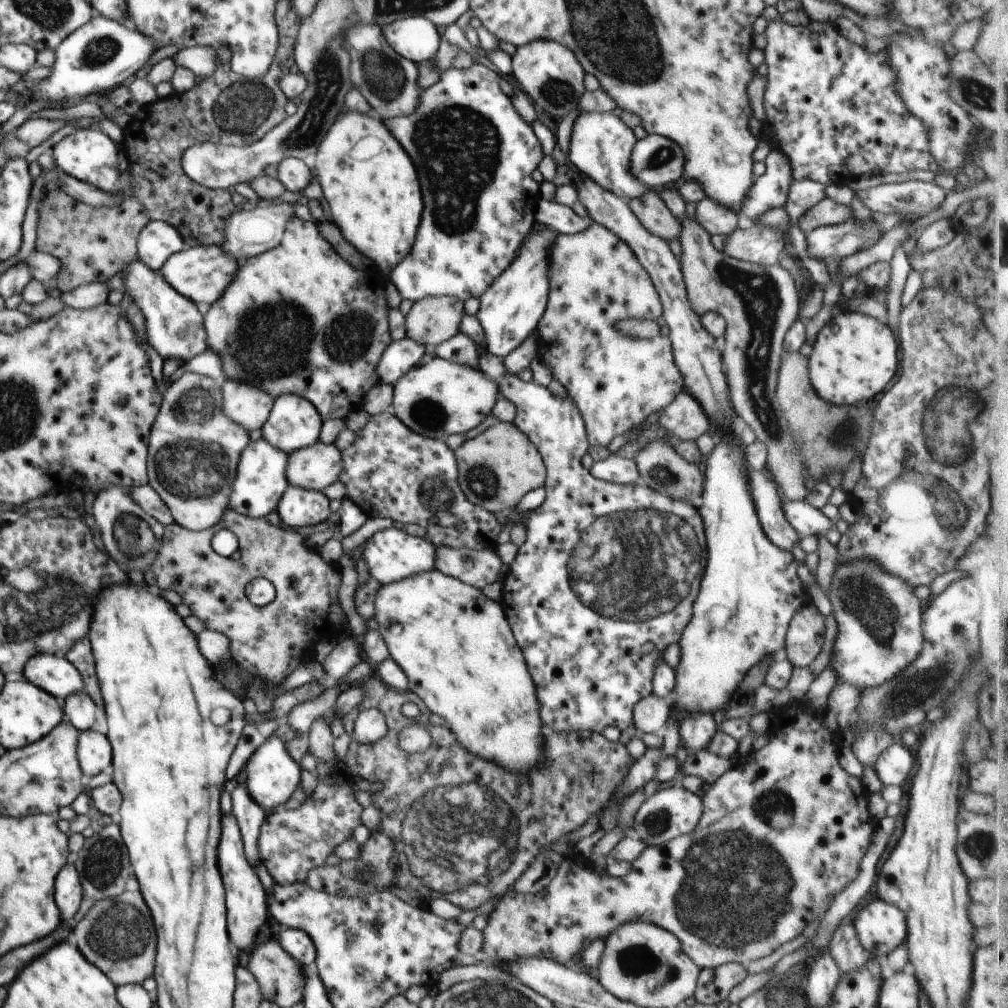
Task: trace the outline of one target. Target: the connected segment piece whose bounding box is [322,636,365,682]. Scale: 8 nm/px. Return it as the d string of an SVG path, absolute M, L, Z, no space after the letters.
M349 636L337 641L337 645L322 665L323 670L330 678L341 682L356 664L360 664L360 659L364 657L361 646Z

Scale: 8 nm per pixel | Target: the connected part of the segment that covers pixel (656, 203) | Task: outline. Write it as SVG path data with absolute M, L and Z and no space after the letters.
M648 190L640 199L629 200L628 204L650 234L660 237L668 244L679 238L681 222L670 212L658 192Z

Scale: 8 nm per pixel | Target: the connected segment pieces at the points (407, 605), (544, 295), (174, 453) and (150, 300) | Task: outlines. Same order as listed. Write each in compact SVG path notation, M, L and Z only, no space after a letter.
M434 569L382 585L375 598L374 618L385 638L390 658L408 677L408 690L415 692L431 713L446 720L461 747L509 773L528 773L535 767L540 768L546 728L539 716L533 678L500 602L492 601L481 590Z
M535 222L511 265L481 294L481 305L476 317L484 329L488 353L504 360L536 330L549 299L549 252L558 235L548 225Z
M185 372L168 384L149 434L149 485L160 495L180 526L191 531L213 527L229 508L242 451L251 441L246 429L222 411L221 386L212 378Z
M136 258L120 273L125 274L125 292L128 293L146 317L148 342L166 359L186 362L208 347L207 332L203 323L204 308L182 296L170 286L160 272L153 271L146 263Z

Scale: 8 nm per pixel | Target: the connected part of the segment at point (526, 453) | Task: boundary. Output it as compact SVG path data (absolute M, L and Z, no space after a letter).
M497 421L455 451L457 482L466 498L475 505L499 515L514 509L530 490L545 486L547 470L534 443L514 424Z

